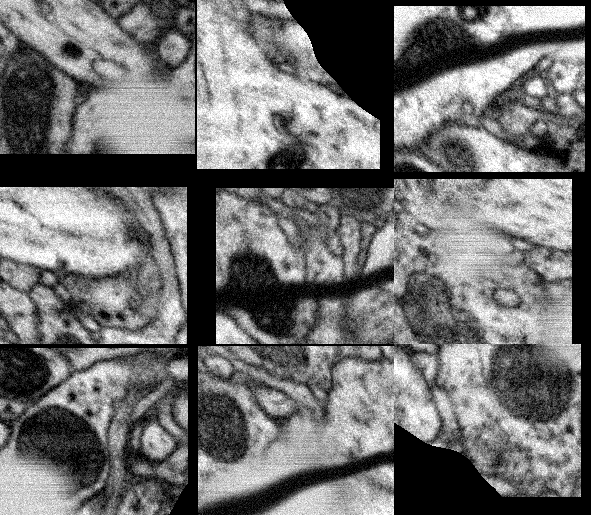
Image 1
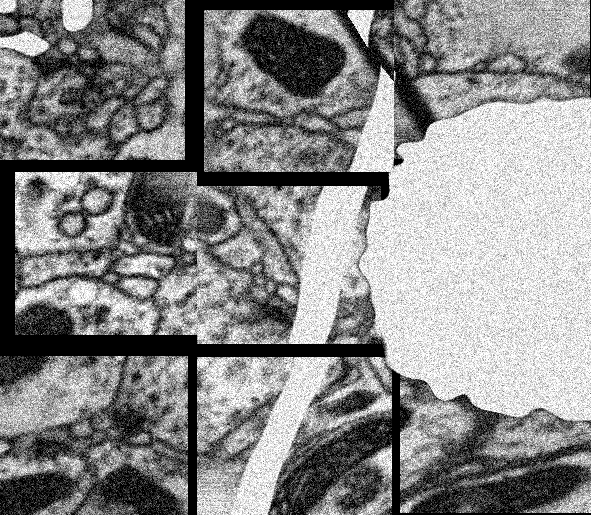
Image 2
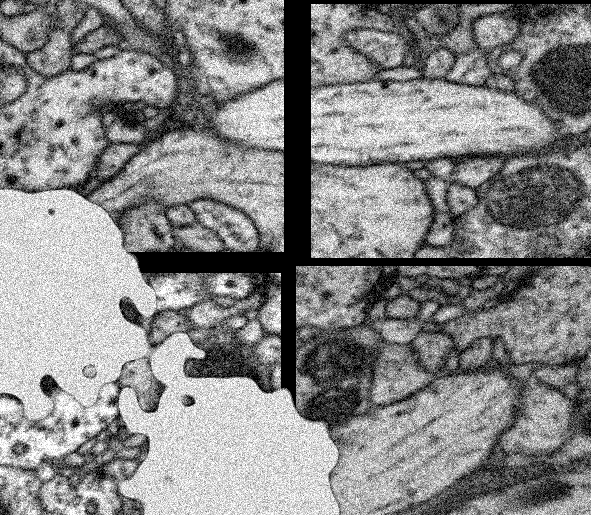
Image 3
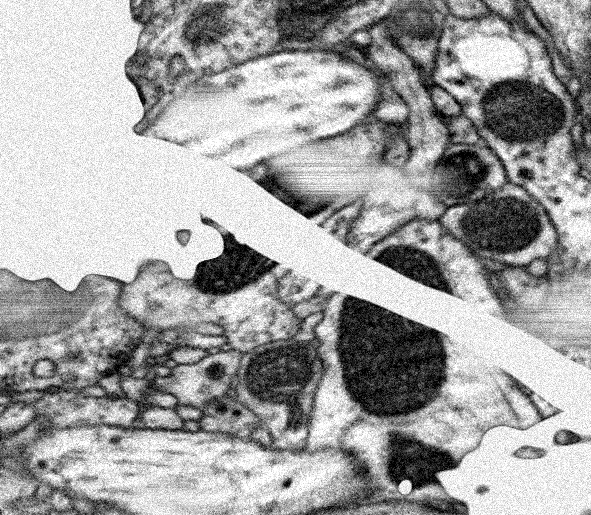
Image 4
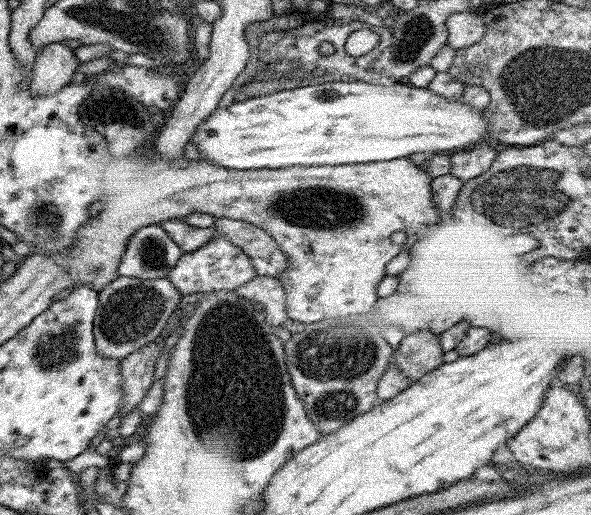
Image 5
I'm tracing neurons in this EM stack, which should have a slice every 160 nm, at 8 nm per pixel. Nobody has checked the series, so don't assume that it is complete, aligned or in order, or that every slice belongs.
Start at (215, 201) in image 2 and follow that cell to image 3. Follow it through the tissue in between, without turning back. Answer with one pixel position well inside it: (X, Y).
(236, 230)

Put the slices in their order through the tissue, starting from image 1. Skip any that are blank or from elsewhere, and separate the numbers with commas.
1, 4, 5, 3, 2

